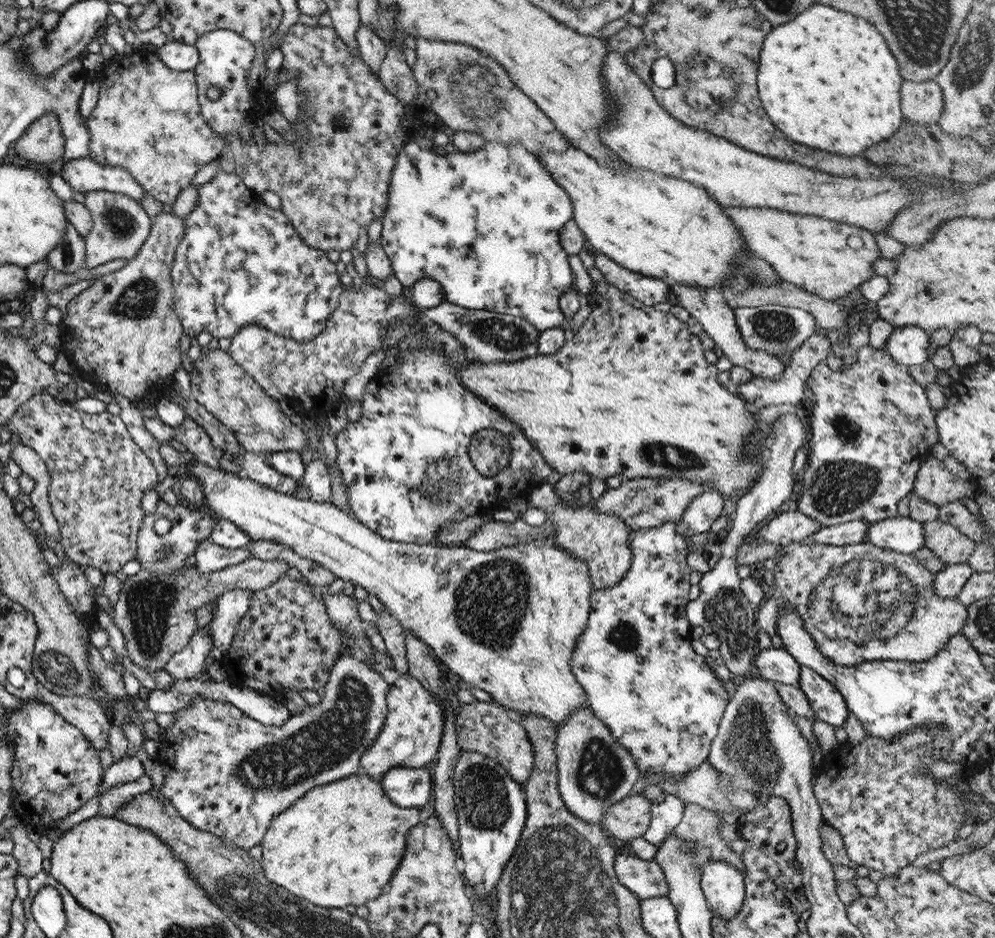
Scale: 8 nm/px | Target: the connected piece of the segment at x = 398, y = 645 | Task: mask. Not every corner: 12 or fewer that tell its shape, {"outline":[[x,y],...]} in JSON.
{"outline":[[386,610],[377,626],[397,674],[408,674],[404,628]]}

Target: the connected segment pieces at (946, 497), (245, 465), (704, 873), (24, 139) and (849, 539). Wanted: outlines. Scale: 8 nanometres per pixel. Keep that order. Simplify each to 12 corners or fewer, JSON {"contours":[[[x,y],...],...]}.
{"contours":[[[930,454],[921,461],[912,494],[938,507],[974,497],[977,486],[949,473]],[[215,448],[239,466],[242,475],[268,489],[289,495],[296,479],[277,472],[261,455],[242,450],[238,454]],[[707,861],[699,886],[712,916],[732,919],[743,902],[743,875]],[[45,113],[12,147],[49,165],[62,156],[60,122]],[[853,520],[821,527],[806,542],[857,544],[871,523]]]}

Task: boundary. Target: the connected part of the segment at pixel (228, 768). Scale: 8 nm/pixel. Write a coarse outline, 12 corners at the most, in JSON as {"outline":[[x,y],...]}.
{"outline":[[356,599],[319,705],[265,726],[198,694],[152,759],[182,820],[245,851],[355,775],[390,686]]}

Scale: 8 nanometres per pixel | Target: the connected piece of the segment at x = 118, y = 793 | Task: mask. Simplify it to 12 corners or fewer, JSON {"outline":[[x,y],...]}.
{"outline":[[147,776],[107,789],[99,818],[111,818],[126,800],[151,790]]}

